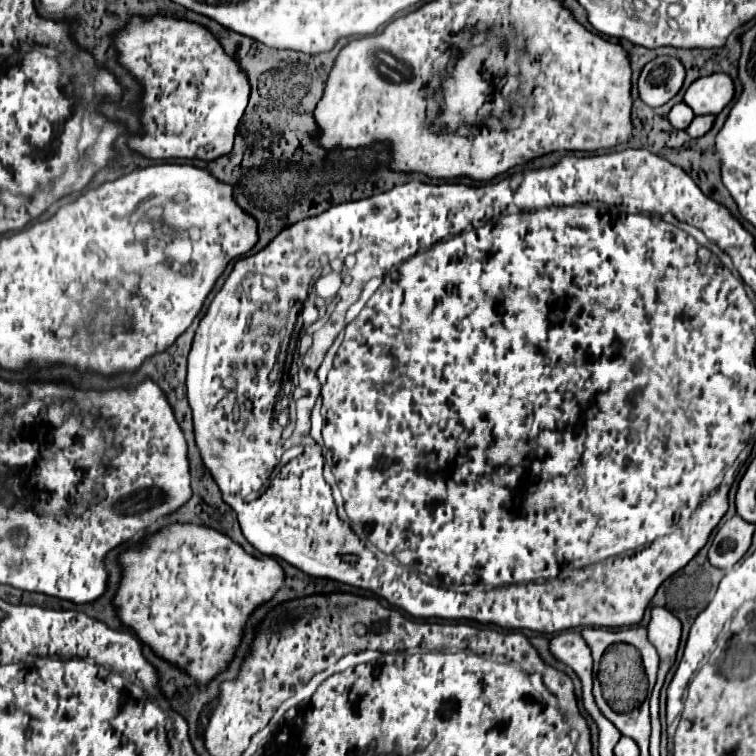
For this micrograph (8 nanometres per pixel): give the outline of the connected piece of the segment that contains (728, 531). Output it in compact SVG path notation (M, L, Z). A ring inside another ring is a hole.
M739 516L729 518L723 526L719 526L717 534L713 536L709 548L709 562L715 568L731 570L735 562L739 562L741 556L749 550L753 530L755 524L749 524Z

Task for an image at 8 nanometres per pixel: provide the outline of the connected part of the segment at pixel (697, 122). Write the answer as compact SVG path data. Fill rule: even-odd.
M695 116L685 132L691 138L699 138L699 136L703 136L713 126L713 120L715 120L715 116Z

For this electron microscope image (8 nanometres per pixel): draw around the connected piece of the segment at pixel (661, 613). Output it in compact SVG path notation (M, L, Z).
M653 608L651 622L647 626L647 636L649 636L649 642L657 648L657 654L661 658L657 684L655 684L655 692L657 692L663 686L669 668L675 664L679 638L681 638L681 622L669 610Z

